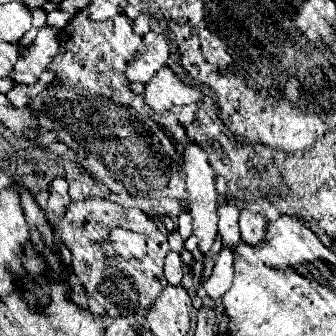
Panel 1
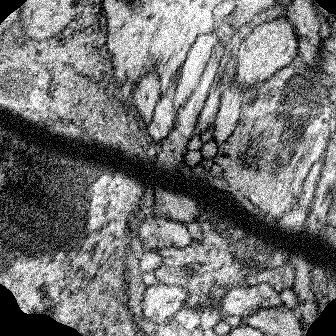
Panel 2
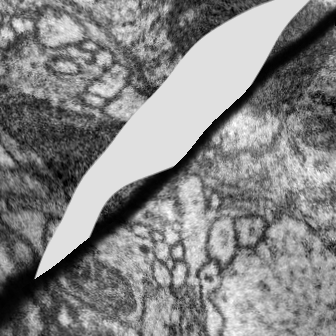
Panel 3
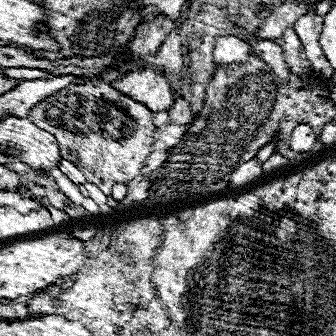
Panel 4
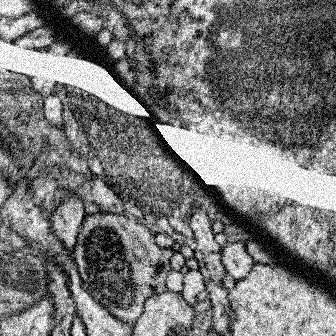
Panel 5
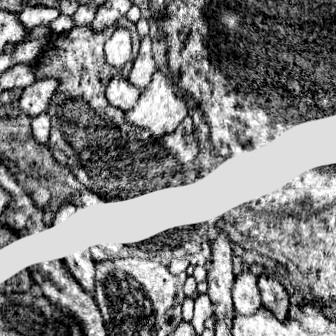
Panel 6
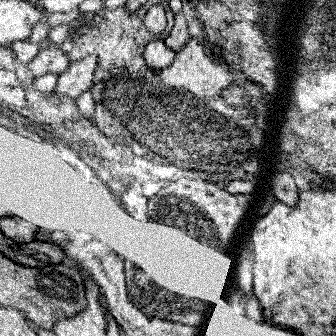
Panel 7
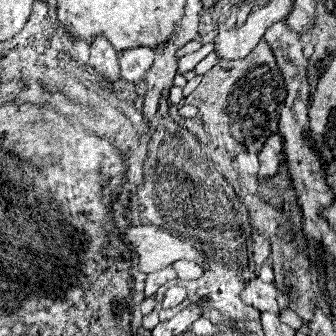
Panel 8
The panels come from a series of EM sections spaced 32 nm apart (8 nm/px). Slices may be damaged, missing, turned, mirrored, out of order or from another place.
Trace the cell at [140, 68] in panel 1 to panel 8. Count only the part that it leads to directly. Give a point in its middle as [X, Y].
[154, 280]

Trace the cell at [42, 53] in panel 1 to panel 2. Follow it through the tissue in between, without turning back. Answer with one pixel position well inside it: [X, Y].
[240, 299]

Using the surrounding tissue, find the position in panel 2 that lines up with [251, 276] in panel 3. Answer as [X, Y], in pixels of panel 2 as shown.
[175, 29]

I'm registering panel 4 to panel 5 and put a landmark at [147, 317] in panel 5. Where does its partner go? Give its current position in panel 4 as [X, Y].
[33, 130]

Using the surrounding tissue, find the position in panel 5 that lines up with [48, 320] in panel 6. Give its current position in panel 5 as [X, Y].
[36, 274]

